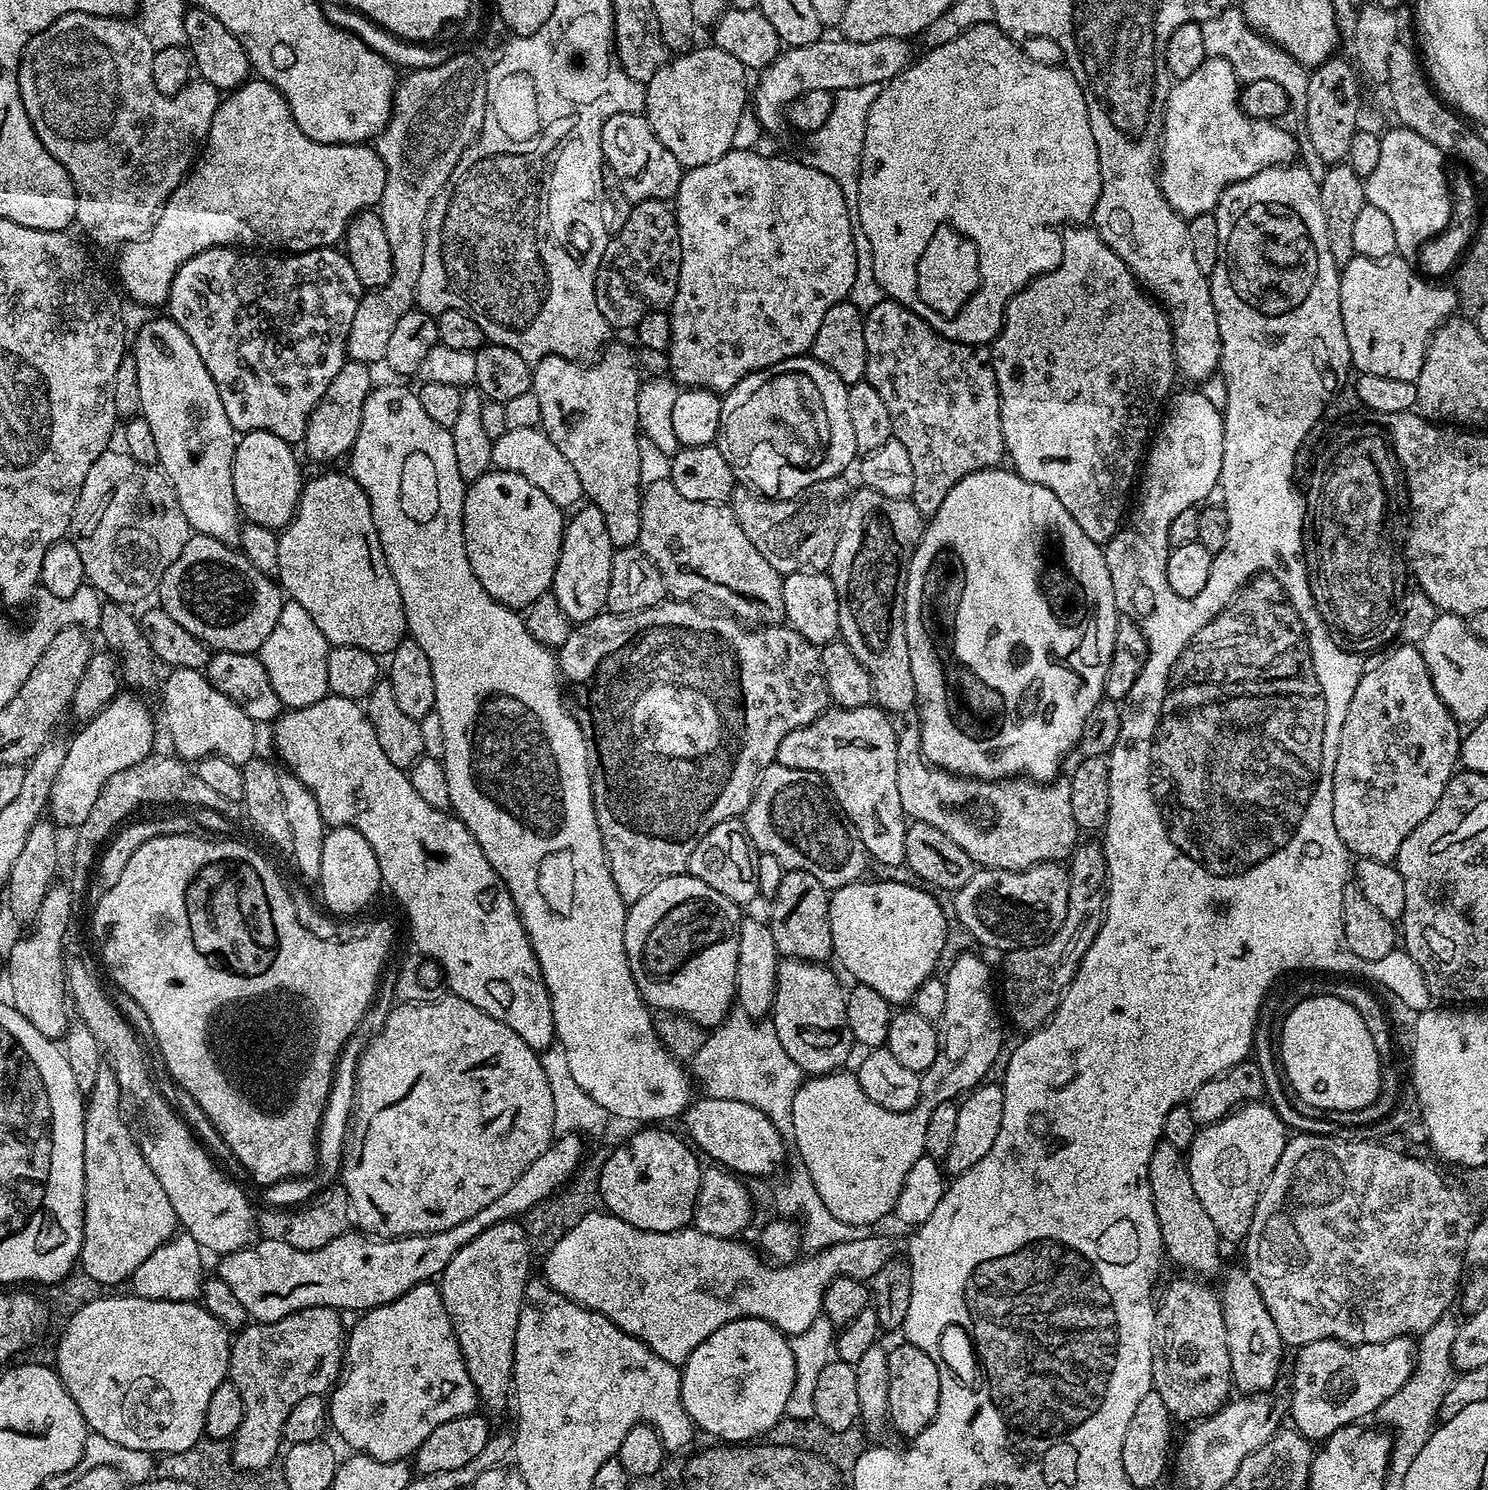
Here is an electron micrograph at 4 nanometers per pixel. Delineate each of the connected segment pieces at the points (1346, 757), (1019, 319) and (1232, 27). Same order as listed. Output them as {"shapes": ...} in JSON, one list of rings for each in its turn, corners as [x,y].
{"shapes":[[[[1401,643],[1400,648],[1393,650],[1389,656],[1384,656],[1376,665],[1365,671],[1363,678],[1358,682],[1358,690],[1354,690],[1354,698],[1350,698],[1350,706],[1346,710],[1346,722],[1342,722],[1342,734],[1338,742],[1338,758],[1334,762],[1334,826],[1338,830],[1338,838],[1347,846],[1353,857],[1366,860],[1377,860],[1383,864],[1393,863],[1398,854],[1398,846],[1406,842],[1410,830],[1418,826],[1438,806],[1438,798],[1442,798],[1442,790],[1452,781],[1452,777],[1458,768],[1458,757],[1460,754],[1460,741],[1462,739],[1461,729],[1456,719],[1450,714],[1450,710],[1438,698],[1438,694],[1432,685],[1430,674],[1426,670],[1426,664],[1420,654],[1419,647],[1415,644]]],[[[1068,226],[1063,229],[1062,235],[1064,238],[1062,262],[1054,270],[1042,274],[1036,280],[1031,280],[1021,292],[1010,298],[1004,311],[1004,324],[990,345],[992,369],[1000,395],[1004,450],[1007,459],[1009,461],[1012,459],[1011,467],[1022,478],[1038,486],[1046,486],[1060,506],[1071,514],[1074,522],[1082,526],[1082,534],[1086,534],[1086,538],[1090,538],[1095,544],[1104,546],[1115,538],[1116,532],[1126,519],[1126,509],[1129,507],[1130,497],[1138,480],[1136,463],[1139,465],[1145,455],[1146,445],[1150,440],[1150,429],[1158,416],[1156,411],[1160,408],[1160,399],[1171,390],[1172,379],[1177,379],[1176,348],[1167,311],[1141,287],[1126,266],[1126,262],[1122,262],[1122,258],[1118,258],[1118,254],[1114,254],[1114,250],[1106,246],[1106,242],[1102,242],[1095,227]]],[[[1235,6],[1223,9],[1218,15],[1201,23],[1202,40],[1208,56],[1221,57],[1230,62],[1236,77],[1243,83],[1256,80],[1273,80],[1286,90],[1288,116],[1296,124],[1303,123],[1309,98],[1309,69],[1298,63],[1293,56],[1272,43],[1263,33],[1256,33],[1245,20],[1243,11]]]]}

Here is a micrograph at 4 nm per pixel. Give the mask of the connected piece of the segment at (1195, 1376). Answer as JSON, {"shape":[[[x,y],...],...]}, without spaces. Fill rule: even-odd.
{"shape":[[[1184,1278],[1188,1280],[1172,1280],[1168,1284],[1168,1289],[1164,1292],[1164,1297],[1159,1297],[1155,1305],[1156,1313],[1154,1314],[1154,1330],[1152,1331],[1152,1386],[1160,1397],[1162,1402],[1166,1402],[1166,1410],[1172,1416],[1173,1421],[1188,1420],[1187,1422],[1199,1422],[1206,1420],[1215,1412],[1223,1408],[1228,1403],[1234,1392],[1232,1383],[1232,1371],[1230,1370],[1230,1354],[1226,1350],[1226,1322],[1222,1318],[1222,1306],[1219,1297],[1215,1291],[1211,1292],[1204,1283],[1196,1278]]]}

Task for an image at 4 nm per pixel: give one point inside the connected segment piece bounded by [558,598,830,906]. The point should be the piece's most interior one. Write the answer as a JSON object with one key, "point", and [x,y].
{"point":[681,710]}

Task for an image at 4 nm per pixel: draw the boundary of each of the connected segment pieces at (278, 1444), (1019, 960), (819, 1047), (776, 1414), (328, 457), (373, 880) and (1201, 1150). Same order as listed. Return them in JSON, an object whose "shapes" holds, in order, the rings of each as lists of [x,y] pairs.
{"shapes":[[[[310,1306],[306,1310],[298,1310],[294,1314],[290,1314],[286,1318],[278,1318],[278,1322],[270,1322],[269,1324],[261,1324],[259,1322],[249,1323],[235,1333],[234,1339],[232,1340],[232,1353],[228,1359],[228,1380],[237,1388],[238,1394],[240,1394],[241,1398],[244,1400],[244,1417],[230,1444],[232,1463],[236,1465],[237,1469],[255,1473],[267,1469],[269,1465],[275,1461],[272,1459],[275,1458],[276,1451],[278,1451],[277,1456],[281,1451],[284,1438],[284,1427],[286,1426],[286,1418],[290,1414],[290,1410],[294,1406],[298,1406],[298,1402],[302,1402],[302,1398],[324,1396],[325,1393],[337,1383],[338,1377],[342,1372],[342,1365],[346,1360],[346,1324],[344,1328],[343,1322],[340,1321],[340,1316],[341,1313],[337,1311],[337,1309],[327,1308],[326,1306]]],[[[1084,842],[1077,843],[1070,859],[1067,861],[1066,867],[1068,869],[1068,905],[1066,906],[1066,918],[1061,922],[1059,928],[1049,935],[1048,939],[1041,940],[1039,944],[1032,944],[1028,948],[1018,948],[1014,952],[1009,952],[1003,957],[1004,960],[1004,1002],[1002,1004],[1005,1008],[1008,1007],[1008,1016],[1021,1028],[1021,1033],[1027,1034],[1034,1032],[1036,1029],[1041,1028],[1049,1018],[1056,1012],[1056,1005],[1060,1003],[1060,997],[1066,989],[1070,986],[1070,982],[1076,977],[1078,966],[1082,962],[1082,958],[1086,954],[1086,950],[1090,950],[1090,942],[1094,942],[1094,938],[1098,934],[1098,930],[1104,921],[1104,901],[1106,899],[1106,889],[1108,886],[1108,870],[1104,863],[1104,850],[1099,843],[1084,844]]],[[[784,958],[780,961],[780,969],[776,971],[776,997],[772,1003],[770,1023],[778,1034],[778,1042],[794,1062],[798,1062],[801,1073],[809,1077],[826,1076],[830,1072],[841,1071],[848,1060],[848,1055],[854,1049],[854,1041],[850,1034],[850,1022],[846,1020],[846,988],[840,985],[840,980],[824,968],[823,963],[811,960],[794,960]]],[[[747,1316],[710,1334],[688,1355],[680,1373],[686,1412],[712,1432],[752,1442],[785,1419],[786,1398],[794,1390],[794,1354],[789,1337],[765,1320]]],[[[345,359],[342,370],[334,374],[330,386],[326,386],[326,394],[314,406],[310,418],[306,422],[306,430],[302,448],[308,451],[308,456],[320,466],[328,466],[331,460],[347,457],[352,451],[354,438],[358,436],[358,426],[362,422],[362,406],[368,393],[374,387],[372,381],[373,369],[360,360]]],[[[329,827],[322,842],[322,870],[318,881],[324,904],[336,916],[352,916],[360,912],[379,892],[382,881],[378,870],[378,858],[370,850],[370,842],[353,828]]],[[[1267,1102],[1243,1104],[1229,1116],[1197,1131],[1194,1142],[1186,1149],[1190,1182],[1194,1182],[1194,1194],[1198,1194],[1198,1202],[1202,1202],[1210,1222],[1214,1222],[1221,1241],[1240,1242],[1247,1236],[1260,1191],[1274,1166],[1278,1166],[1289,1139],[1289,1129]]]]}

